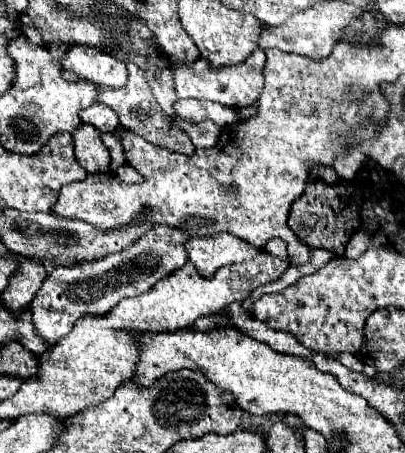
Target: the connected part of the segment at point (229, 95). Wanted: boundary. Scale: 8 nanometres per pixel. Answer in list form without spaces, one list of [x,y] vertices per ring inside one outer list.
[[[158,49],[160,53],[160,59],[164,63],[164,67],[168,67],[174,75],[174,85],[176,85],[176,95],[180,99],[210,99],[210,101],[218,101],[226,107],[244,107],[244,105],[252,105],[258,97],[260,97],[260,91],[264,87],[264,51],[262,49],[256,49],[246,61],[238,63],[238,65],[230,65],[230,67],[222,67],[222,69],[216,69],[216,71],[210,71],[210,67],[206,69],[206,61],[200,57],[198,61],[194,63],[170,63],[170,59],[164,55],[162,49]]]

